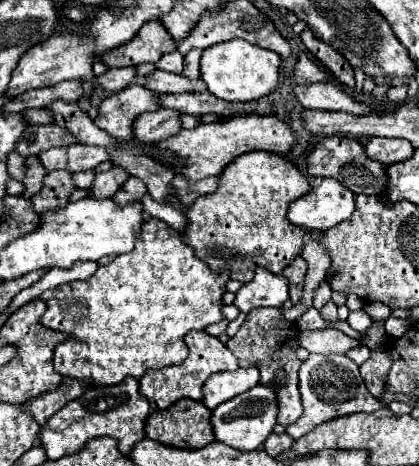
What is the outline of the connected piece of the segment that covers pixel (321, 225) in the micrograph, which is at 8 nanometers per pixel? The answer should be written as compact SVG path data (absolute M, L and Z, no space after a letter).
M322 179L310 193L292 201L288 221L306 231L326 231L354 213L354 193L334 179Z

